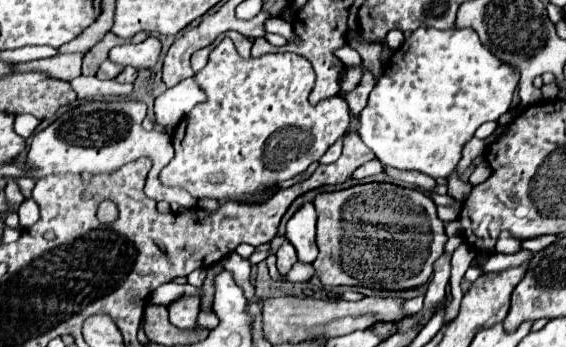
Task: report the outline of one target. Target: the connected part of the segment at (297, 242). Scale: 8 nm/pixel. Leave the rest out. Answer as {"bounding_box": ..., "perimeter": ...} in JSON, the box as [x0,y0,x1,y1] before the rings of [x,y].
{"bounding_box":[286,202,316,264],"perimeter":[[[310,202],[304,204],[286,224],[286,238],[296,248],[298,262],[312,264],[316,260],[316,210]]]}

